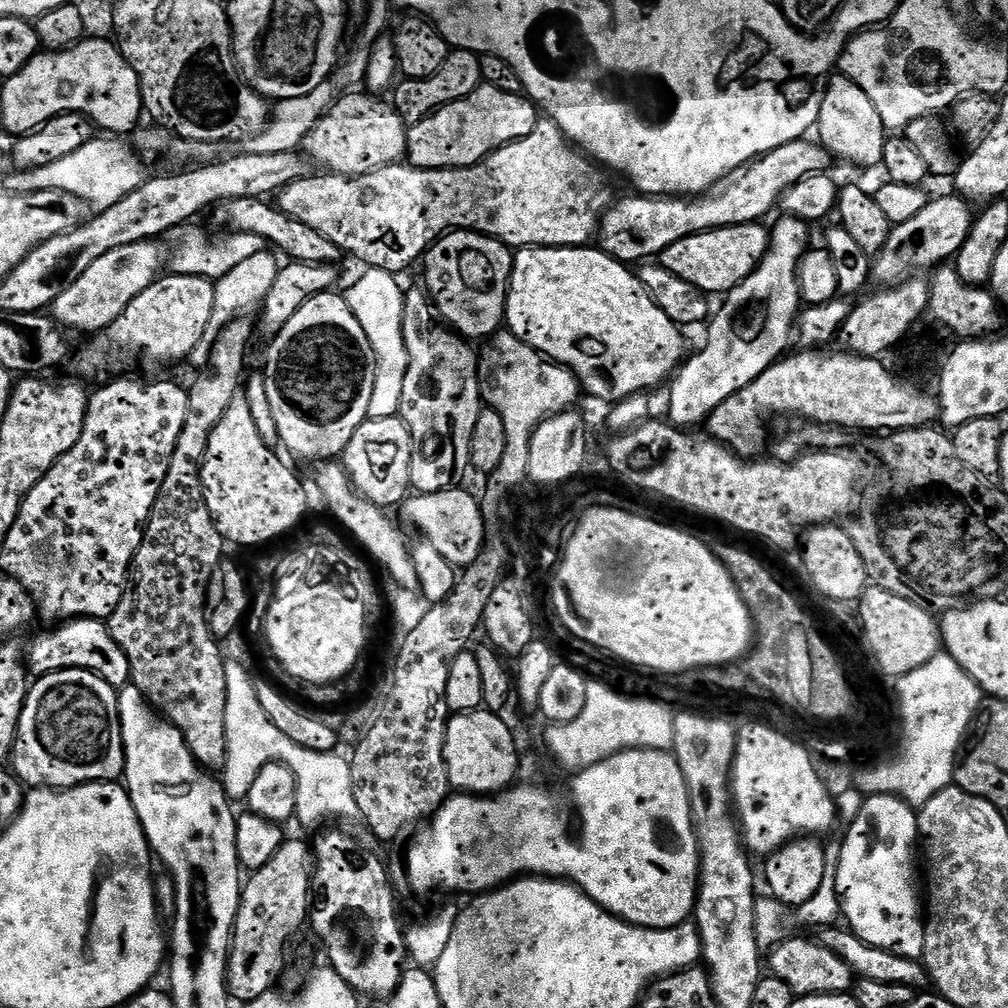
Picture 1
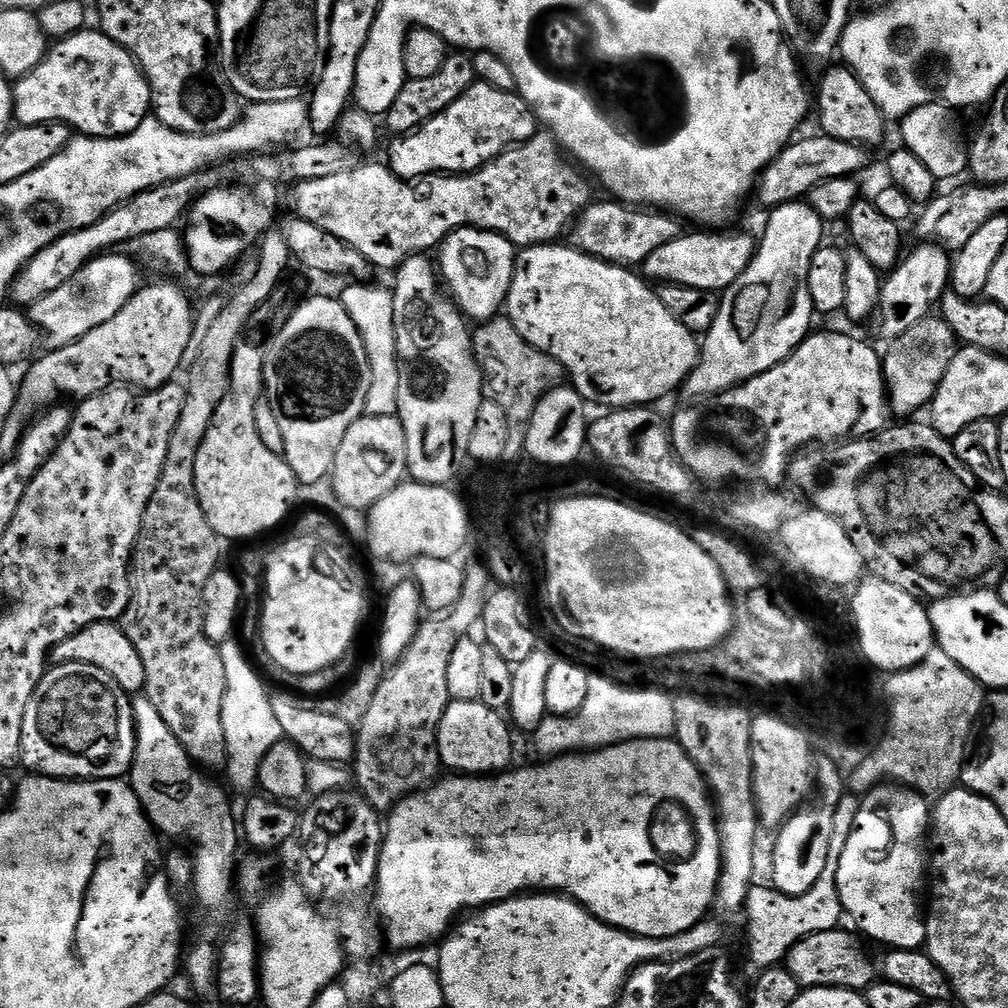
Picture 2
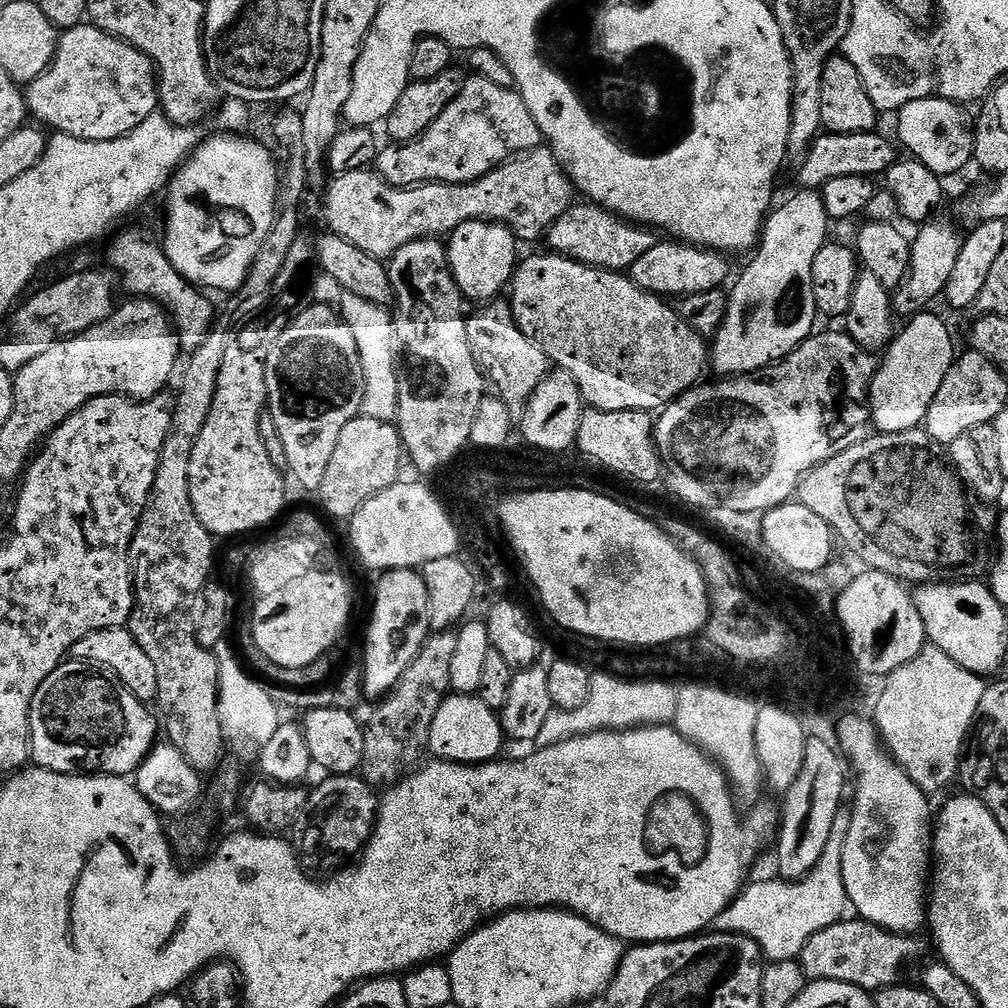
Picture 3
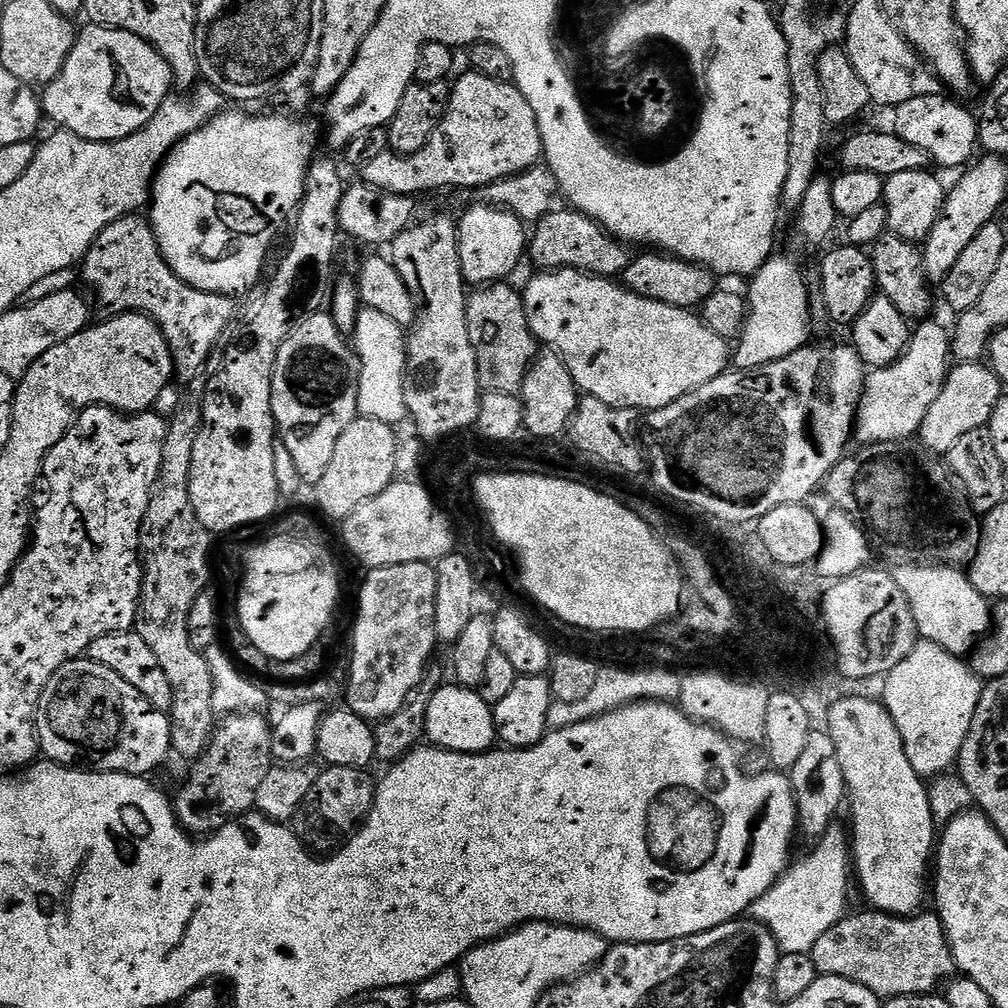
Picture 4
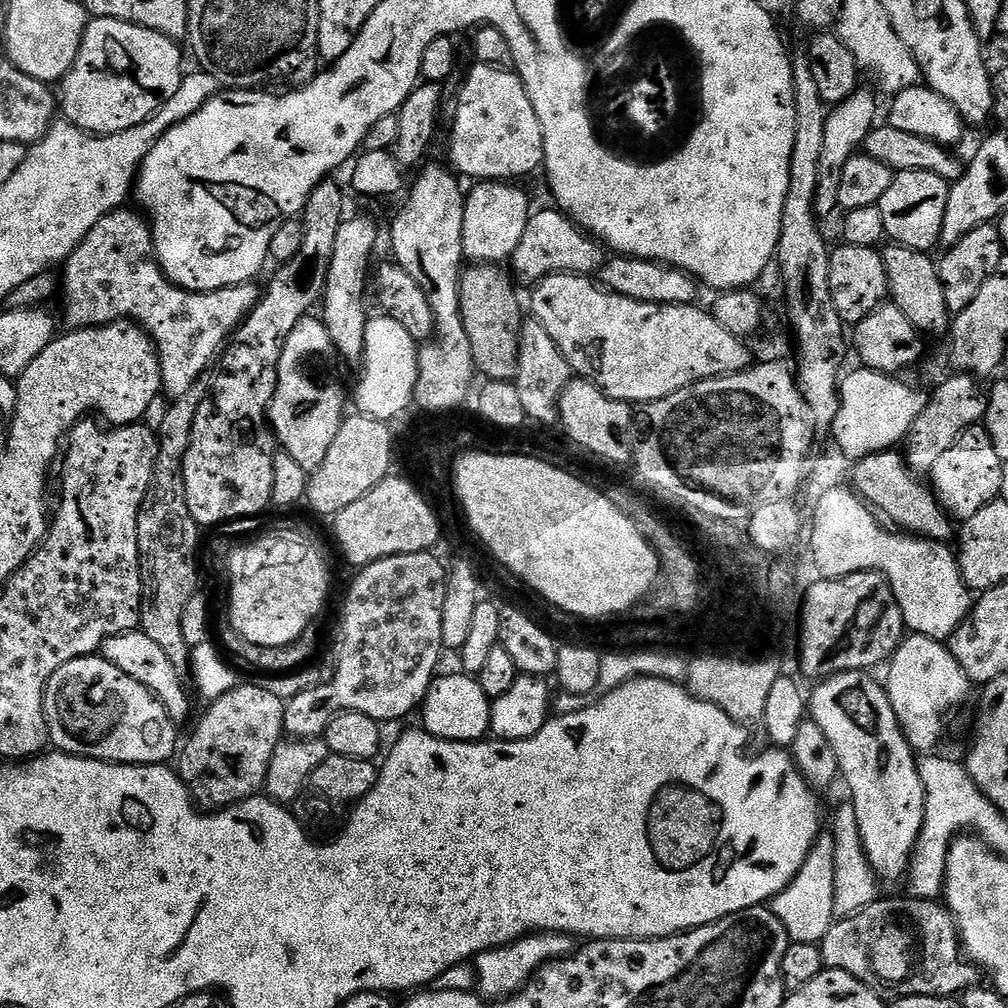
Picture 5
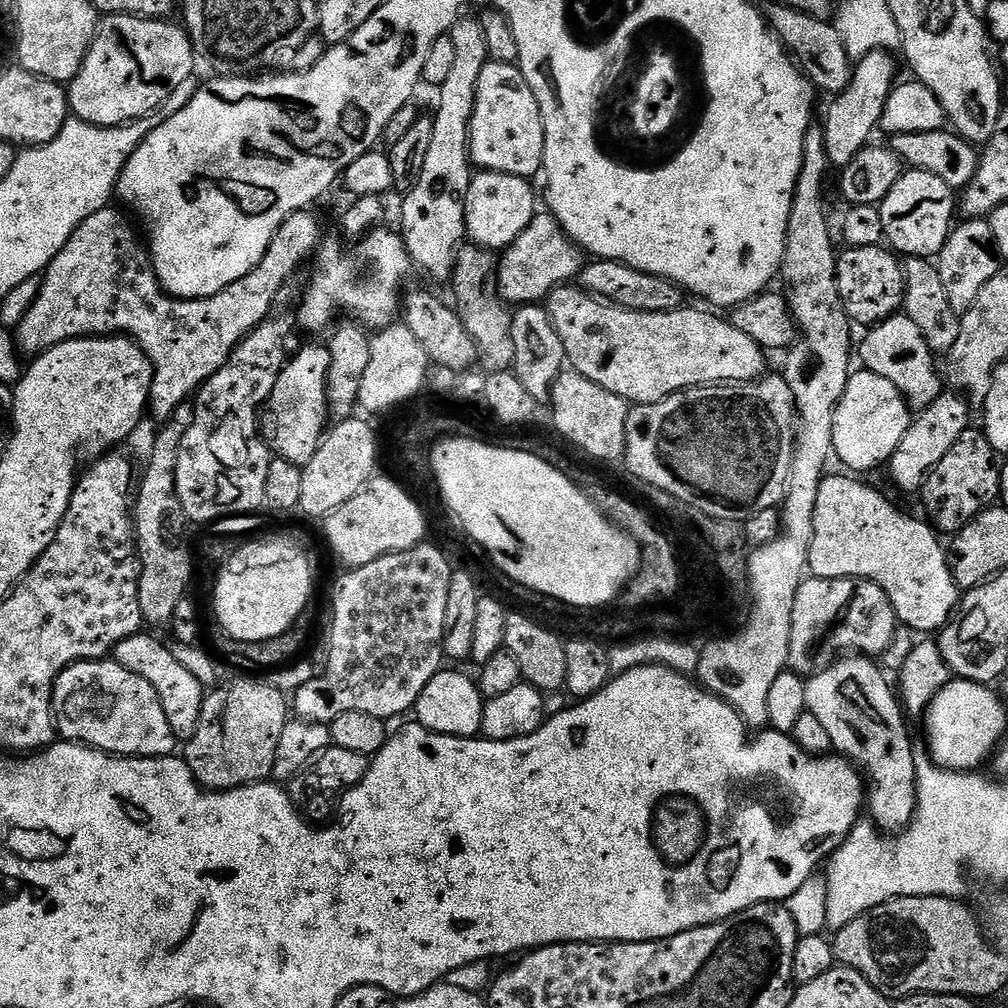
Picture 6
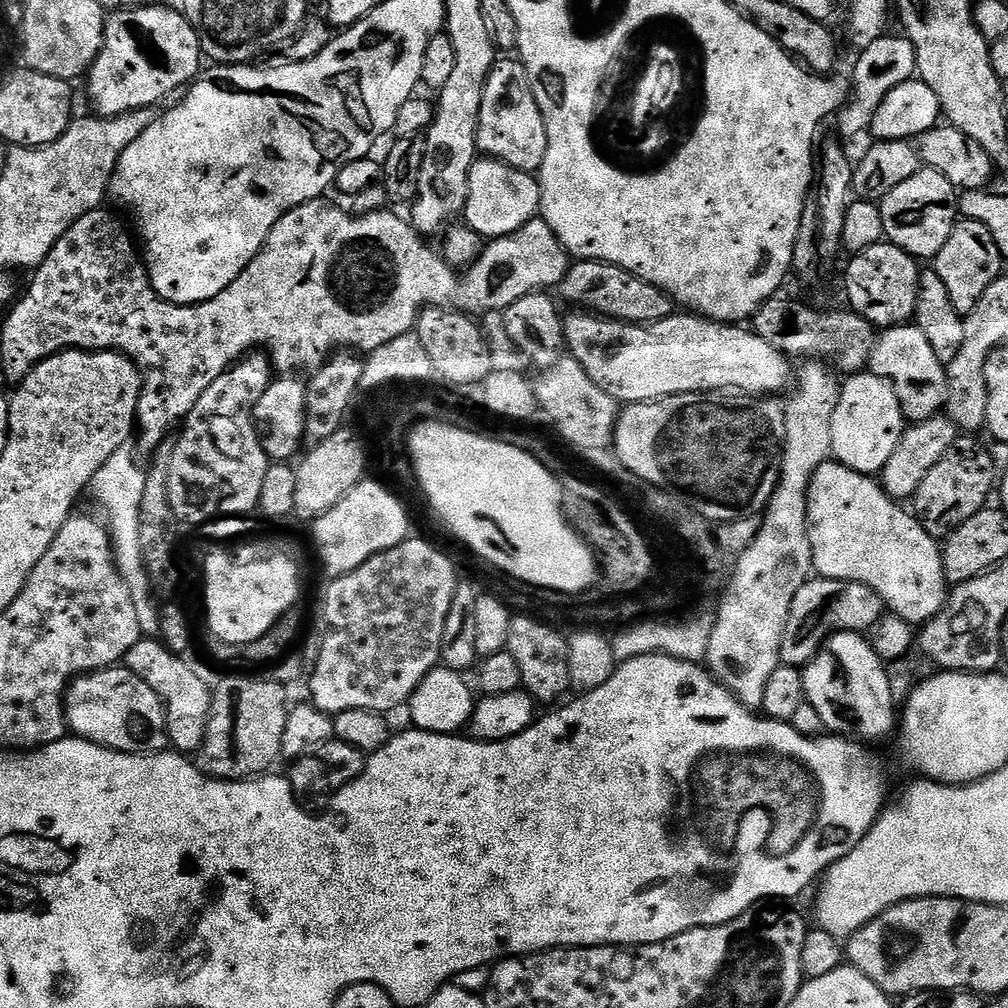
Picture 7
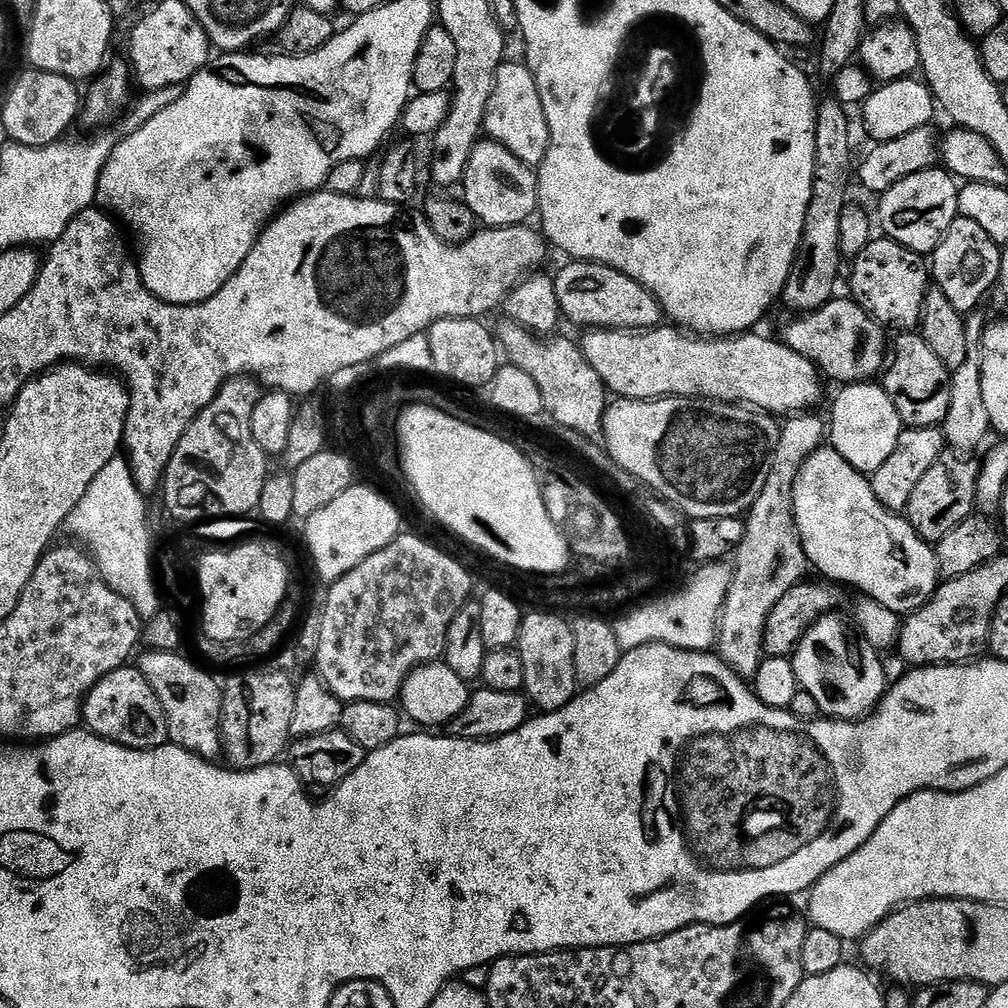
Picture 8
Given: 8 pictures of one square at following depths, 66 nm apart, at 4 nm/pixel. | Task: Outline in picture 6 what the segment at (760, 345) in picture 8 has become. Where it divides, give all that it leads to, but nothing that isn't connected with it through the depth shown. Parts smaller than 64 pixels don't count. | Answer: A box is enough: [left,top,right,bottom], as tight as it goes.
[546,286,765,405]

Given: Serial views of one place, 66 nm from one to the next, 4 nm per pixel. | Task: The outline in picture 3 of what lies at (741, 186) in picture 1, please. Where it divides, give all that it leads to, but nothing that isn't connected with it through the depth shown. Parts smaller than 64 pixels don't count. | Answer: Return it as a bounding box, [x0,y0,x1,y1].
[546,131,898,273]

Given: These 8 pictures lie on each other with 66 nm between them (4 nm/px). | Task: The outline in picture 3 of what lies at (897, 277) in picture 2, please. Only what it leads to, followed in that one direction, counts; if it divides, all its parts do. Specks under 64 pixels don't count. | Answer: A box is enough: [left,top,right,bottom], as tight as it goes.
[894,219,965,318]

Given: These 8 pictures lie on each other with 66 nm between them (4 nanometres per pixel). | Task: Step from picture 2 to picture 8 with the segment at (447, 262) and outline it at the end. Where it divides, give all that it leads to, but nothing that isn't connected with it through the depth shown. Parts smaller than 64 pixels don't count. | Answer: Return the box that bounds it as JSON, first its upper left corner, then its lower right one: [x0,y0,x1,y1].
[463,138,540,228]

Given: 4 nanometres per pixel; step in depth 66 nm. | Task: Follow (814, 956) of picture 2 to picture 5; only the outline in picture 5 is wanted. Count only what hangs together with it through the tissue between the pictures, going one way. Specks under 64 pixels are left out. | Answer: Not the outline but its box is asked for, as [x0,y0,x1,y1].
[819,898,982,1001]

